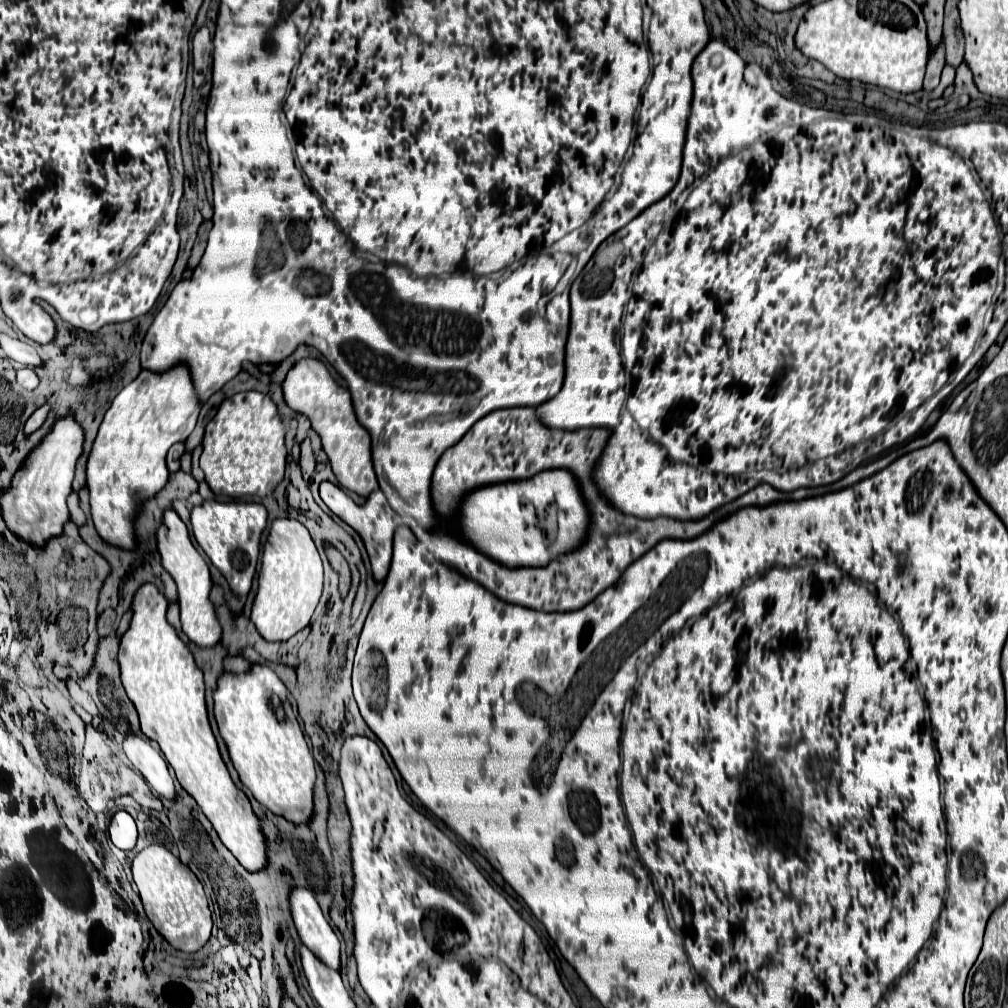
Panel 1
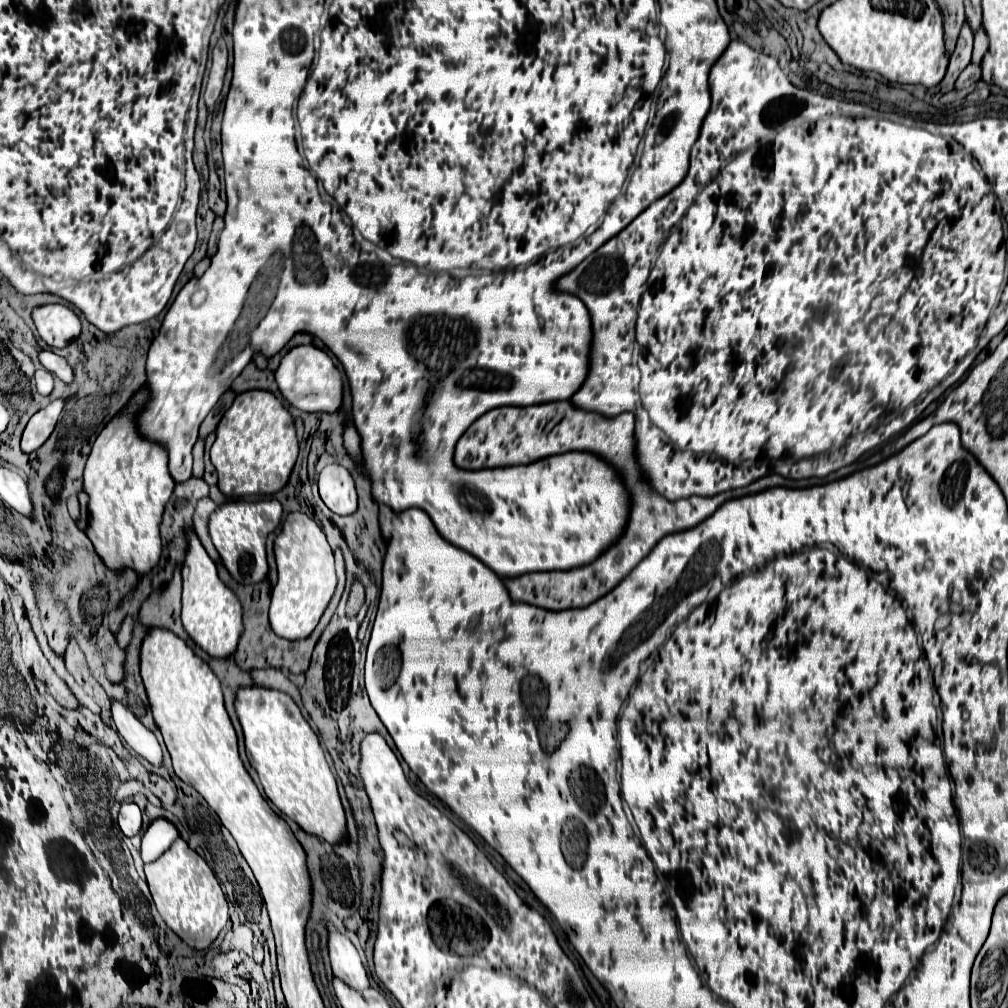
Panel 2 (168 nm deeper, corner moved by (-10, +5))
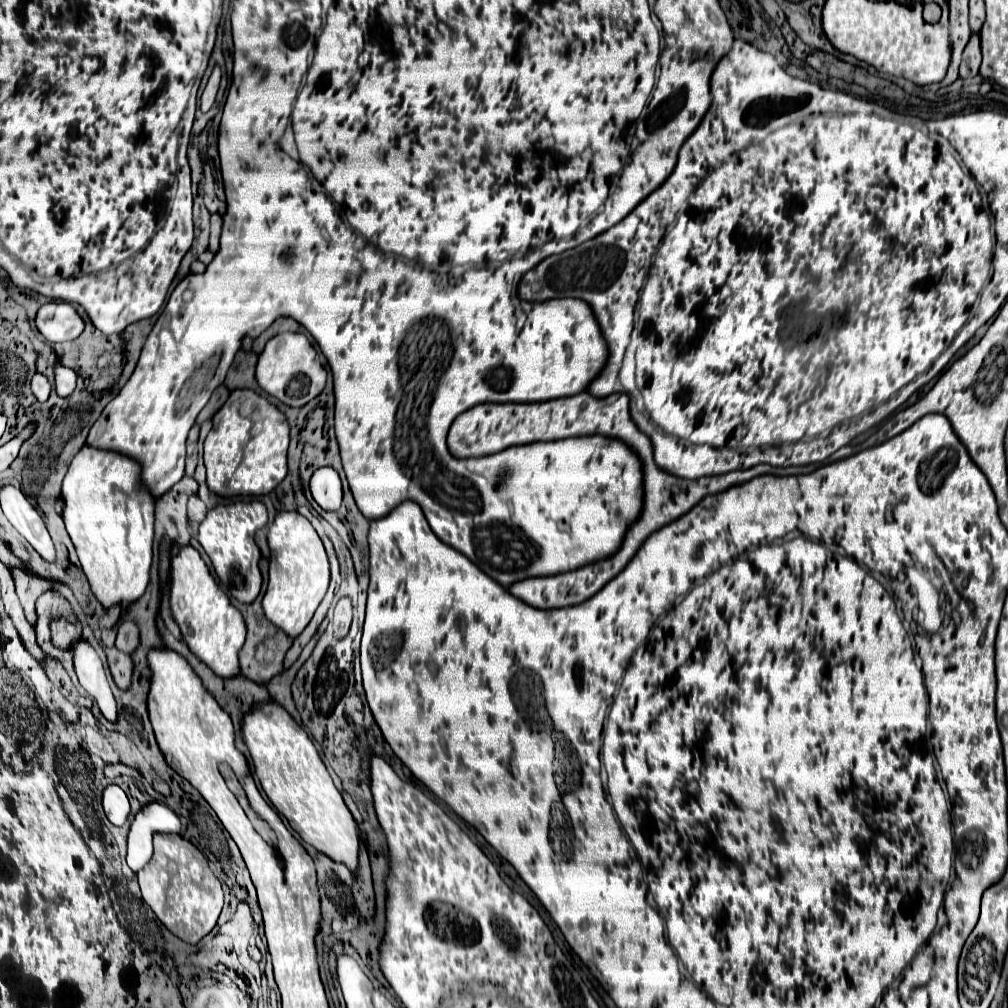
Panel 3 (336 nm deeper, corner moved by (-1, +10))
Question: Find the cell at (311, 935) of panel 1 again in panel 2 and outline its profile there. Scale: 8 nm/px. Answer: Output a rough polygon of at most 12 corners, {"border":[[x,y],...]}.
{"border":[[332,924],[328,950],[334,976],[354,990],[370,988],[360,954]]}

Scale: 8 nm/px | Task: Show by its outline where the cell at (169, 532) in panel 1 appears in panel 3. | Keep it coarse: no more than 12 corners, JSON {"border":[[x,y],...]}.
{"border":[[191,545],[171,559],[171,613],[221,677],[245,621]]}

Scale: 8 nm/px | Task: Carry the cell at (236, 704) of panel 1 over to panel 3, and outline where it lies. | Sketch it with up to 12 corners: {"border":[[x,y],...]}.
{"border":[[275,701],[243,717],[273,807],[357,869],[361,831],[313,741]]}

